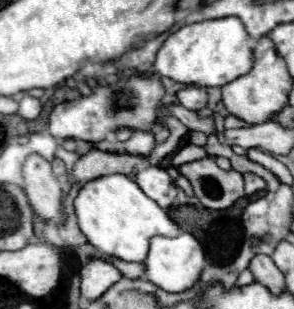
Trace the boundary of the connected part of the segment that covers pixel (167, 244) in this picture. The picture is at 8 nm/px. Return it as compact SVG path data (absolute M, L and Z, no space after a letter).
M183 232L183 234L175 236L175 238L157 236L151 242L145 266L147 266L145 278L149 282L153 282L155 286L161 286L167 292L183 292L183 290L193 288L199 282L201 272L205 268L205 254L201 250L201 244L189 232Z

